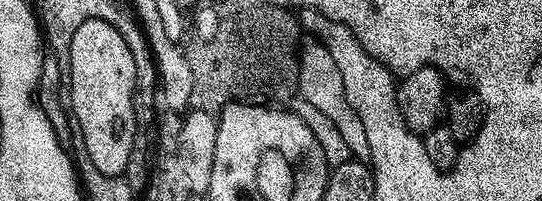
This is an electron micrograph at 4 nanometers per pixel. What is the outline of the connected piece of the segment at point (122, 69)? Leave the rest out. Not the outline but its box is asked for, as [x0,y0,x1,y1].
[73,21,139,173]

